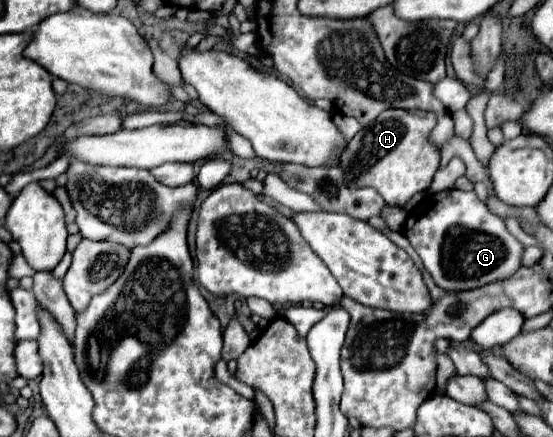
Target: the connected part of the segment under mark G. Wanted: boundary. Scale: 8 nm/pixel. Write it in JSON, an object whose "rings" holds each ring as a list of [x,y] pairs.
{"rings":[[[452,188],[439,193],[428,193],[406,217],[404,235],[420,255],[426,271],[432,275],[434,283],[446,291],[464,291],[490,283],[492,279],[504,279],[514,275],[520,267],[522,243],[506,229],[504,219],[490,213],[488,207],[478,199],[474,191],[460,191]]]}

